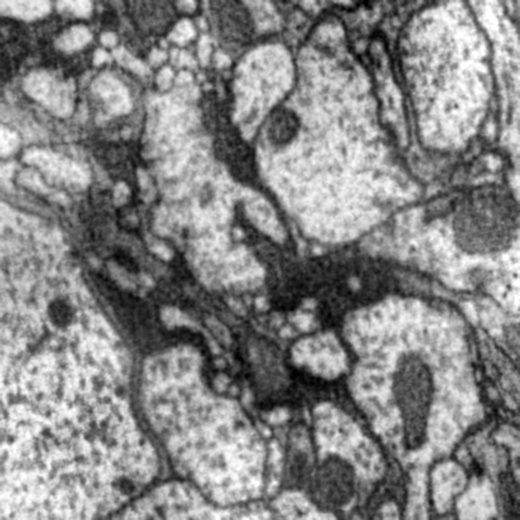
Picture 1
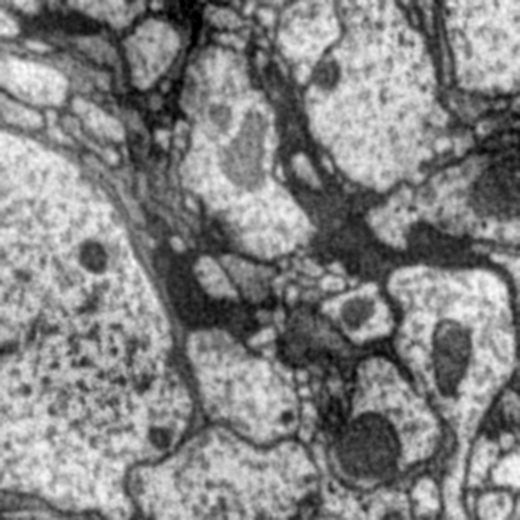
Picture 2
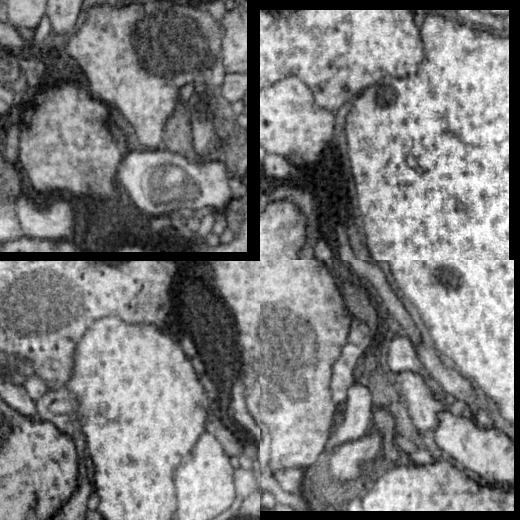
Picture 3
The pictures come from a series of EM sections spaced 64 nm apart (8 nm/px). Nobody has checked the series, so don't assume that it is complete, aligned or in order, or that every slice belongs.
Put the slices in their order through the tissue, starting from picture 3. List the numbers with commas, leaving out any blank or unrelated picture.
3, 2, 1

